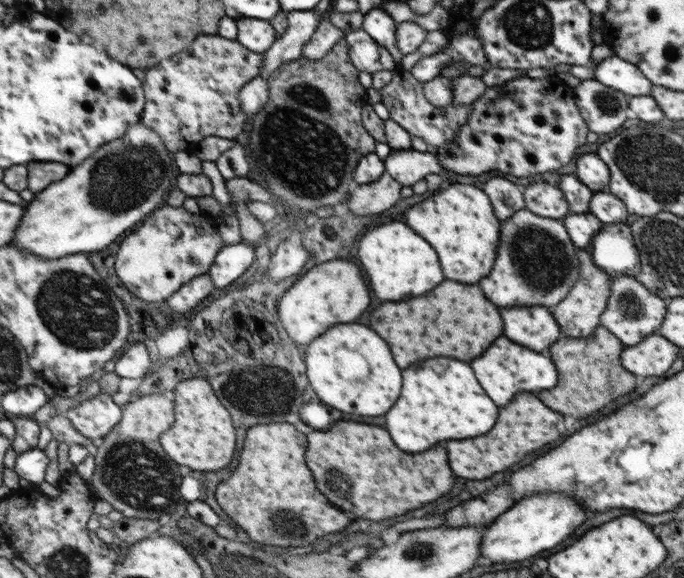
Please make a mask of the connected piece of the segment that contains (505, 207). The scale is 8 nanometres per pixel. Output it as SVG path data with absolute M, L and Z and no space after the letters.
M492 178L486 182L484 192L490 196L498 220L508 220L516 210L524 208L522 184L516 186L504 178Z

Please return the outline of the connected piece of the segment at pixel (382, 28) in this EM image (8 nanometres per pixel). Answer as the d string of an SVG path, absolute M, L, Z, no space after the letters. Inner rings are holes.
M382 6L373 7L363 15L362 28L378 43L385 46L394 62L400 66L404 55L396 46L397 23Z

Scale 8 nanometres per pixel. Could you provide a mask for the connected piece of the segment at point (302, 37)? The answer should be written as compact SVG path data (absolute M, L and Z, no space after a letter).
M316 9L293 10L287 13L288 26L285 33L279 36L264 52L260 78L269 76L278 70L285 61L297 60L302 57L303 46L311 39L317 29L321 16Z

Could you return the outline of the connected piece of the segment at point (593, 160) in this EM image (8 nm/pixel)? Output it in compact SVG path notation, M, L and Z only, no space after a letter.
M585 153L577 160L576 176L594 193L608 191L610 171L597 153Z

